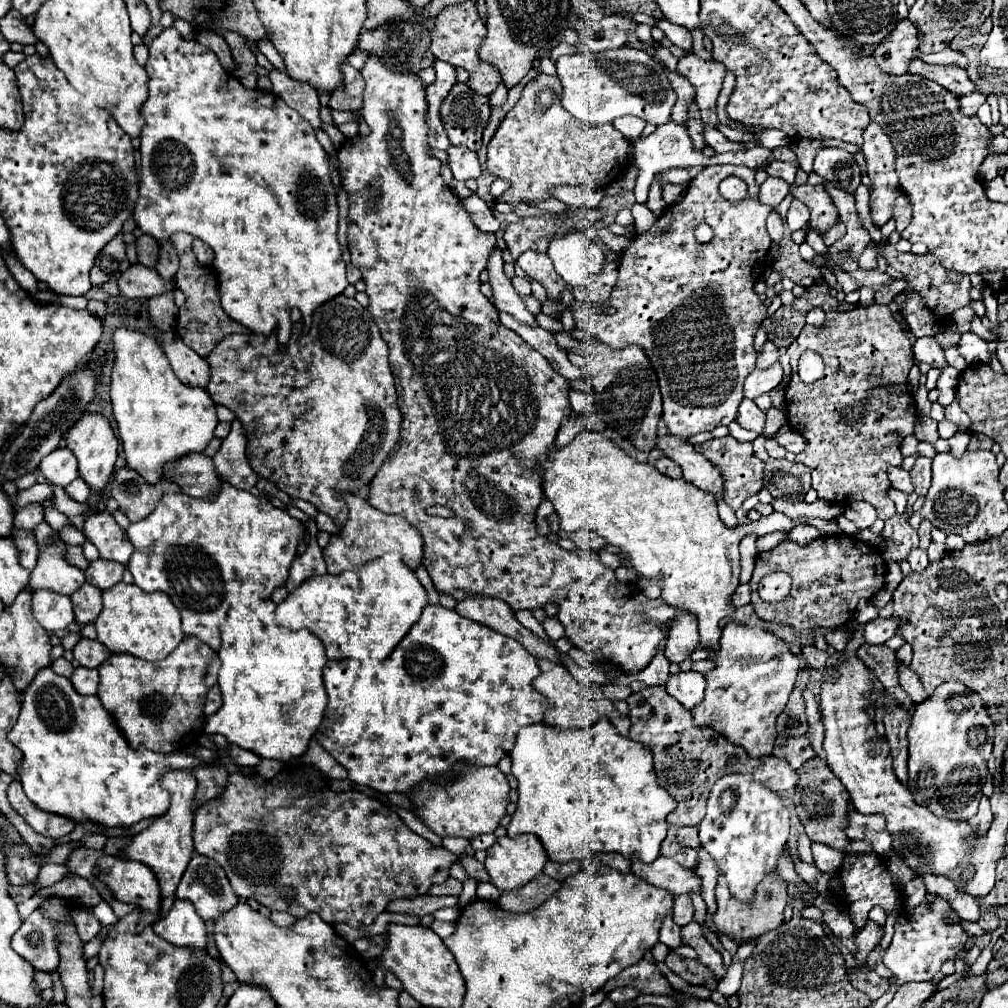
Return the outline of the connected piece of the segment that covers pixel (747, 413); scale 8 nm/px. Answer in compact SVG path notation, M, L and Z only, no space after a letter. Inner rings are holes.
M743 399L741 405L739 405L739 411L737 411L737 419L735 419L743 429L749 429L757 435L763 433L765 429L765 413L755 405L755 401L751 399Z

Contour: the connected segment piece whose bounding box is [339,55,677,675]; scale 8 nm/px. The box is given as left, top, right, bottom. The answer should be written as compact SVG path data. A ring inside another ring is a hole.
M369 55L365 67L361 69L361 75L367 83L365 93L363 93L361 115L365 117L365 123L371 127L371 135L365 139L363 137L351 137L339 149L341 179L343 179L341 183L349 193L349 217L347 217L349 219L349 251L351 251L351 263L363 271L363 279L367 283L365 293L369 293L369 313L373 315L373 319L381 331L381 337L389 345L389 361L391 361L391 369L393 369L393 375L397 381L397 401L399 401L399 409L403 415L399 443L397 443L395 451L391 451L387 461L381 465L379 473L373 477L369 503L373 507L381 509L383 513L401 515L421 533L421 537L423 537L423 565L427 567L427 571L429 571L429 575L431 575L431 579L439 591L451 593L457 601L465 599L471 593L499 597L499 599L507 601L515 611L517 609L535 609L535 607L543 607L547 601L555 601L559 605L557 619L563 623L565 637L573 643L574 647L587 651L598 662L613 663L615 667L621 667L621 671L635 675L649 665L649 661L659 651L661 641L667 639L667 631L669 631L669 625L643 623L643 615L649 615L655 623L665 623L665 621L673 621L677 611L671 609L661 598L647 599L635 583L617 581L613 569L605 567L599 561L595 551L583 551L583 549L565 551L557 543L551 543L547 537L541 537L537 533L535 511L537 511L539 503L543 501L541 465L539 463L545 461L547 455L551 453L551 447L555 443L561 421L571 415L571 407L569 407L569 399L567 399L567 395L571 391L569 383L567 383L567 379L563 379L559 373L553 371L549 361L539 351L535 351L529 343L525 343L515 331L501 325L495 305L479 289L481 287L479 275L487 265L487 255L495 247L495 235L483 233L471 221L469 211L463 207L463 201L455 193L451 193L451 189L445 185L445 181L441 177L441 161L431 155L431 147L427 145L427 131L429 131L427 95L425 95L427 85L415 73L413 75L401 75L397 71L391 71L385 65L383 57L379 57L379 55ZM367 187L373 187L379 191L379 193L375 193L377 201L371 203L375 209L369 209L369 201L367 201L369 193L363 193L363 189L367 189ZM433 505L443 505L443 507L451 509L455 515L451 519L433 517L427 513L427 509ZM467 519L471 521L471 533L465 533L465 521Z

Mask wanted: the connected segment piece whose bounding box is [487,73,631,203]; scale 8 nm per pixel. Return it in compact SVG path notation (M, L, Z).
M539 73L535 79L531 79L525 85L519 101L505 115L497 133L493 135L493 139L487 147L487 171L499 179L511 183L511 187L499 197L499 201L535 203L535 201L551 199L551 189L555 189L559 185L571 185L571 187L579 185L579 187L603 189L621 177L623 167L627 165L627 149L631 143L611 123L593 127L593 125L587 125L587 123L571 117L571 113L567 113L561 105L561 99L563 99L561 91L563 91L563 87L559 85L557 75Z

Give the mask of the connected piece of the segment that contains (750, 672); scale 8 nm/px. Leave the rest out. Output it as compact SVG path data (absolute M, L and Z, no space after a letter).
M729 621L723 627L723 635L719 641L719 653L715 655L715 669L711 673L707 673L707 693L701 705L697 705L693 709L693 721L697 727L709 727L717 729L719 733L723 733L731 743L741 745L747 749L747 753L751 757L763 757L763 755L771 755L773 751L773 743L777 737L775 731L775 719L777 715L783 711L787 697L793 689L795 677L799 671L799 657L793 655L787 647L787 643L759 627L743 627L741 623Z

